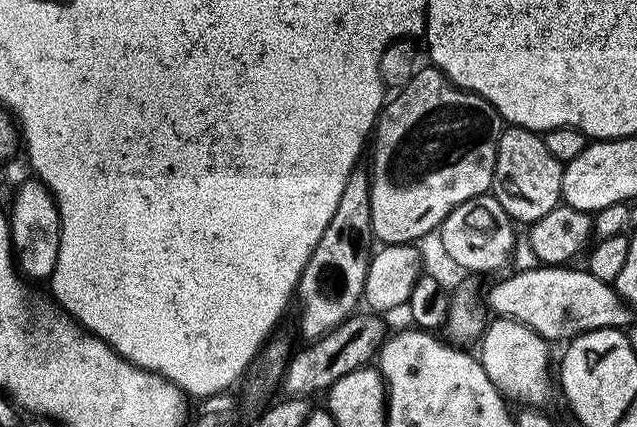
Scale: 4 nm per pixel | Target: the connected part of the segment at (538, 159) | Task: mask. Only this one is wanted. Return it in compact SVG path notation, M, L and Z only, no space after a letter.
M504 127L497 146L497 162L493 170L490 195L495 196L497 202L501 202L505 214L509 214L516 225L530 226L533 222L537 222L537 218L545 218L545 214L549 214L549 210L556 208L562 201L561 182L564 167L564 161L549 154L549 146L545 146L540 133L530 132L527 128Z

